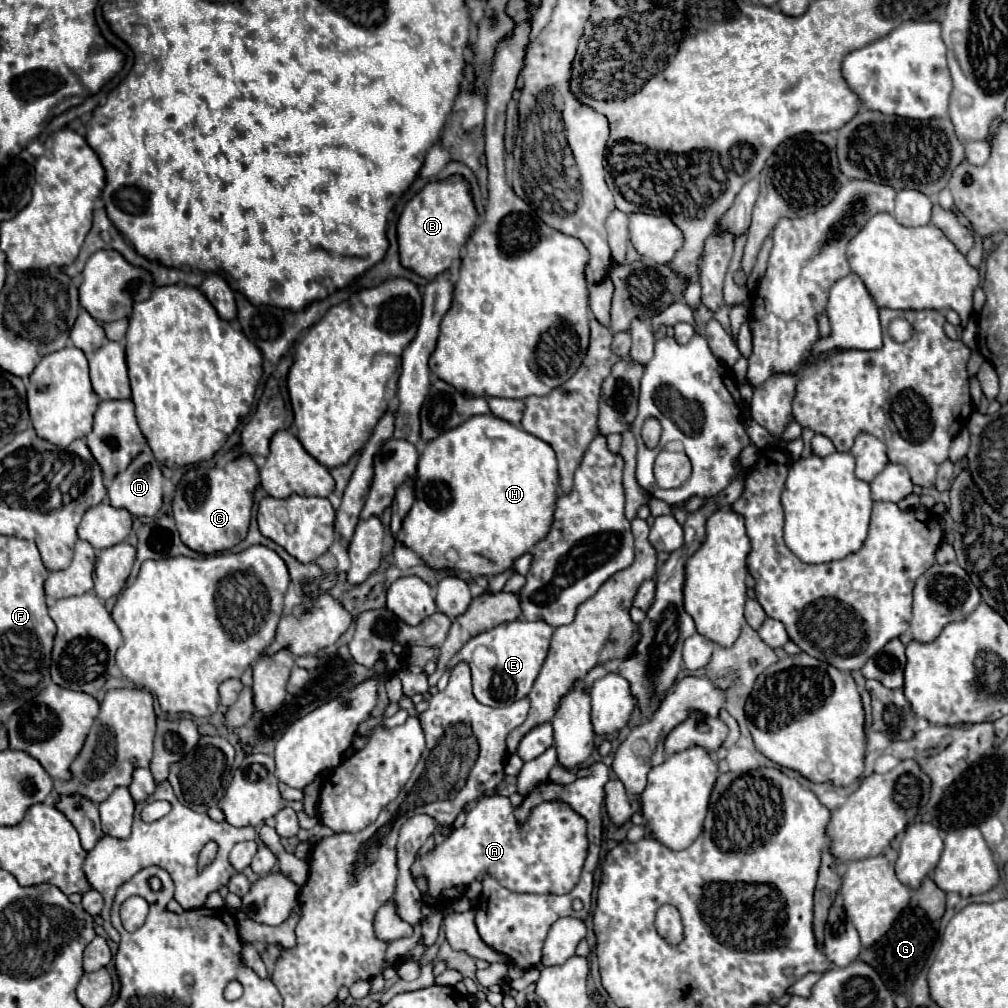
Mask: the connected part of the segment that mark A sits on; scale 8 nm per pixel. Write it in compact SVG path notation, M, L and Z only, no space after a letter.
M484 795L468 811L466 823L412 865L412 875L428 877L428 891L438 905L462 897L474 879L492 873L506 889L518 893L568 893L580 879L588 853L586 823L568 805L549 801L532 809L523 825L518 825L504 795Z

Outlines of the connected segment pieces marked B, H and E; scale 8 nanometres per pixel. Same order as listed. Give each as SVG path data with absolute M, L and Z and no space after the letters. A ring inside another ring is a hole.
M462 177L428 183L404 205L404 211L398 219L396 237L400 263L420 277L434 277L444 273L460 257L460 249L472 233L476 219L478 213Z
M492 413L474 415L426 443L418 461L414 489L414 505L402 521L396 541L418 553L432 569L466 571L474 579L482 575L494 577L510 569L522 553L530 551L548 533L558 489L556 455L542 439Z
M512 621L512 623L502 623L490 631L484 631L470 639L462 651L460 657L470 663L472 669L472 685L474 685L474 697L488 707L506 707L512 705L514 701L520 701L522 697L528 697L540 667L546 659L548 645L552 639L554 627L546 625L544 621ZM480 649L486 649L492 657L486 661L482 655L478 655Z

